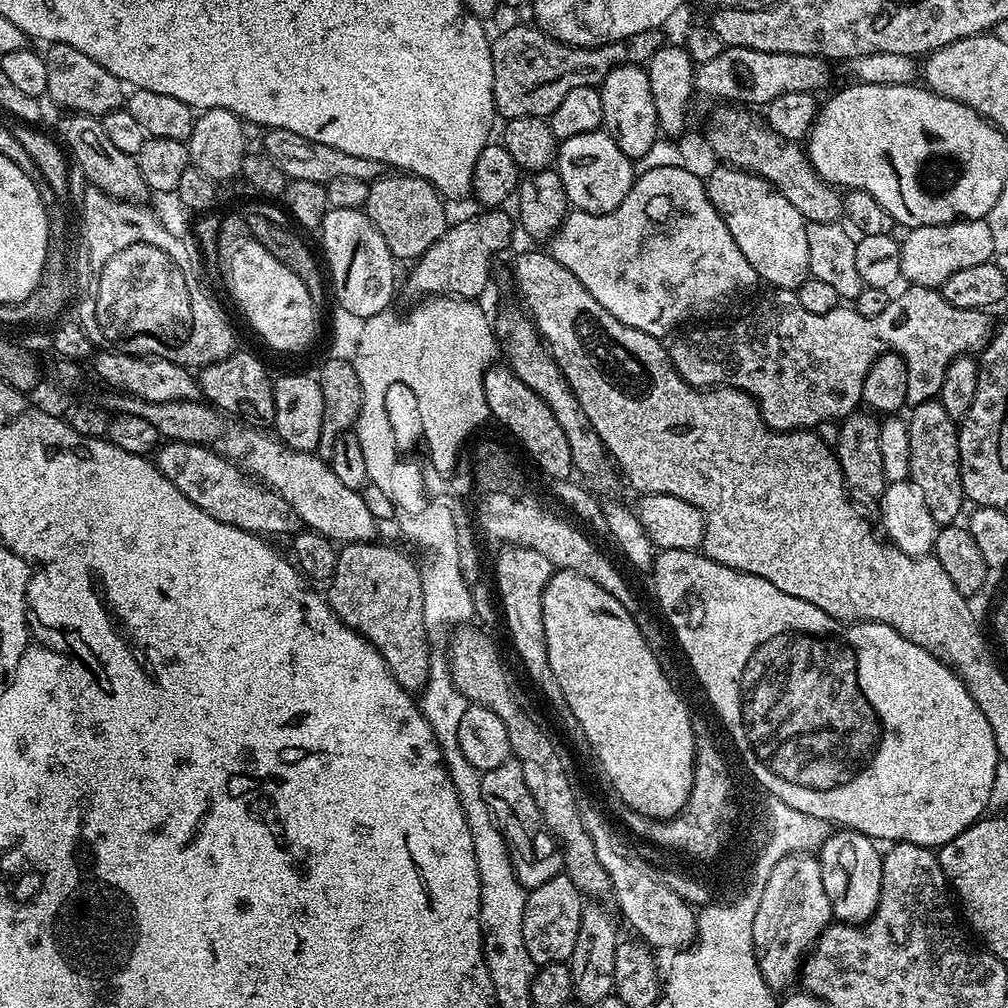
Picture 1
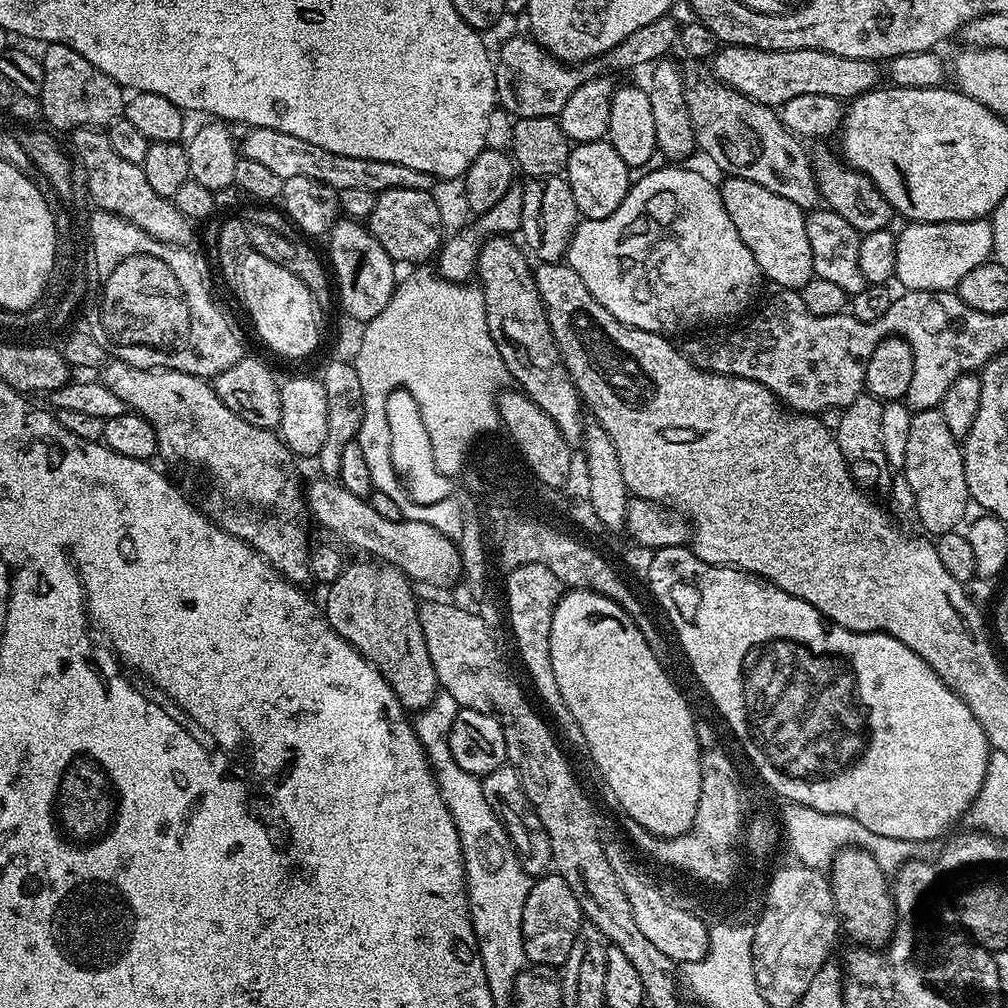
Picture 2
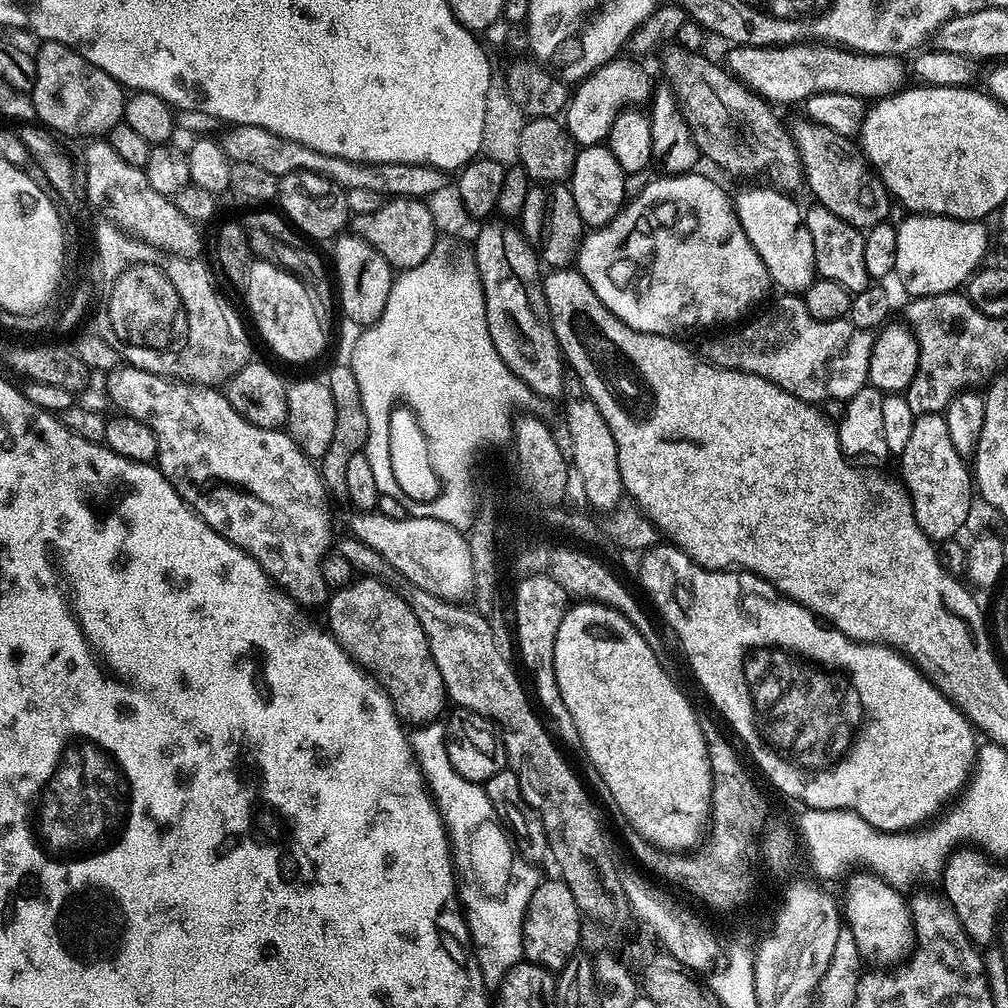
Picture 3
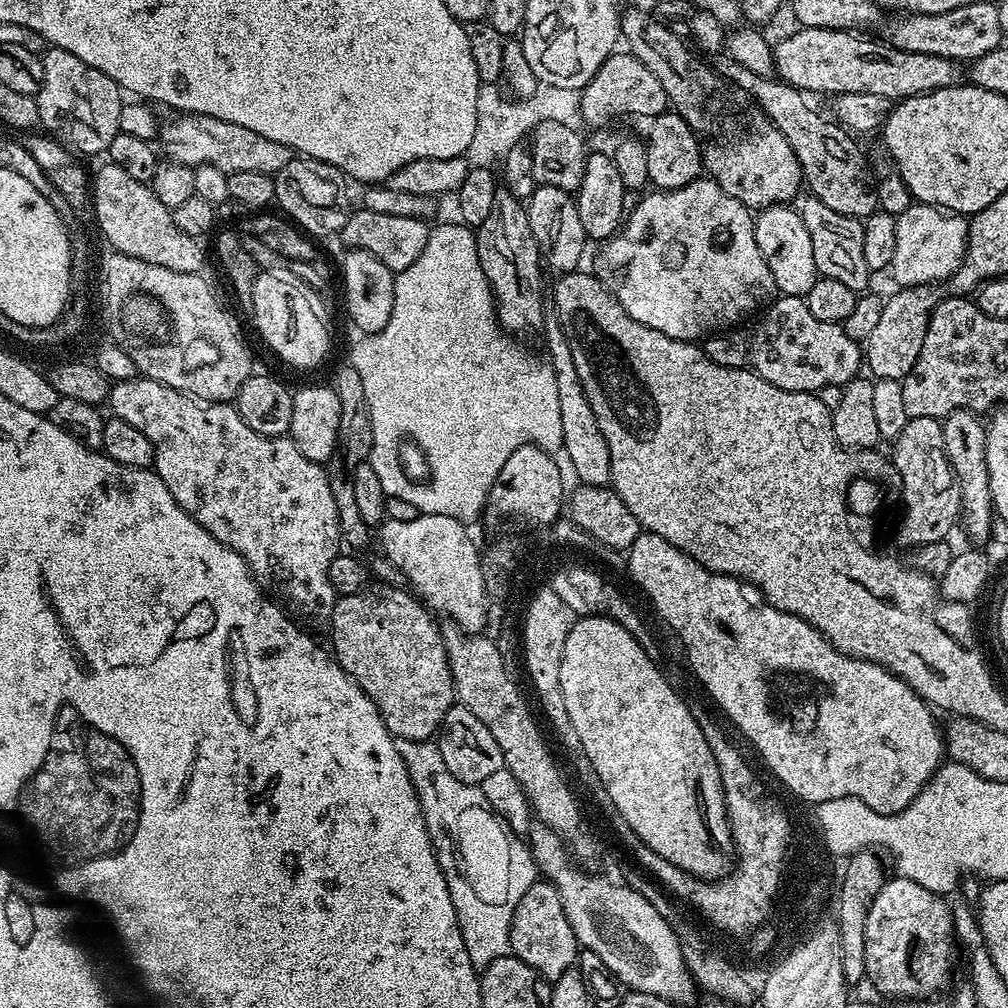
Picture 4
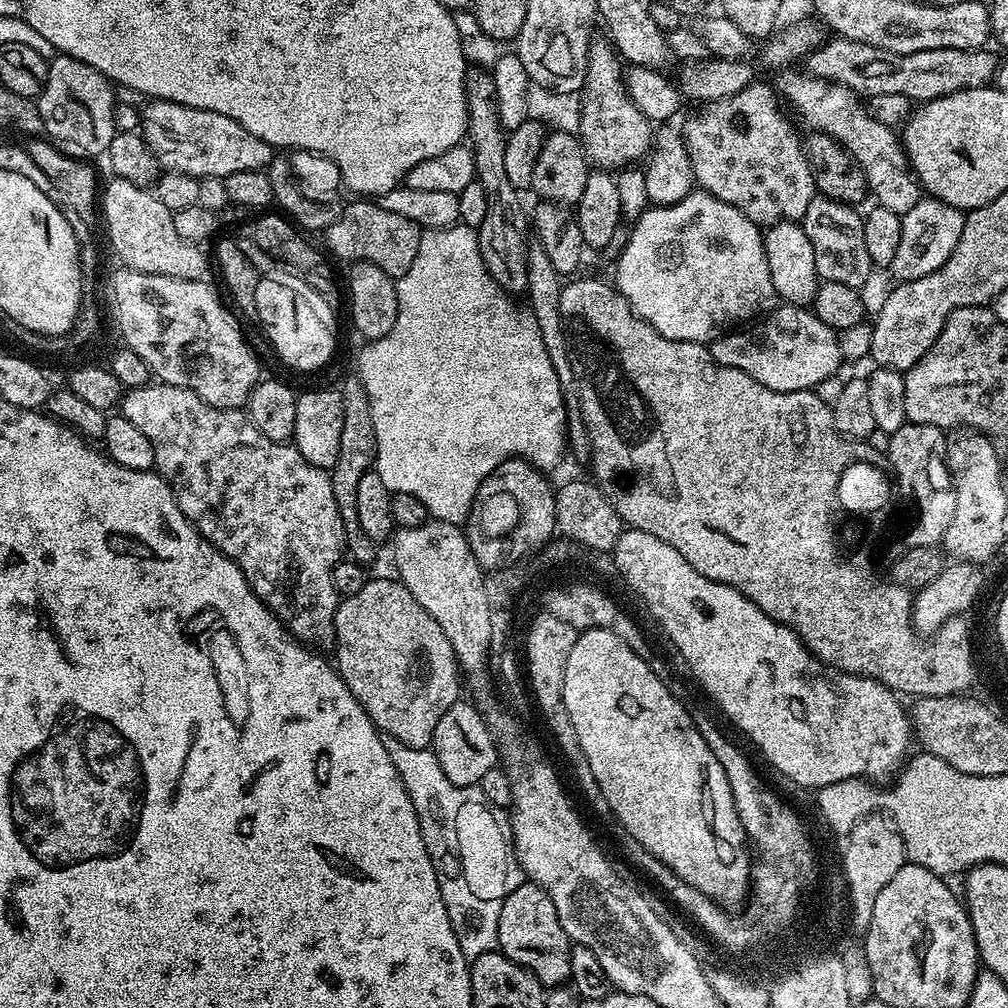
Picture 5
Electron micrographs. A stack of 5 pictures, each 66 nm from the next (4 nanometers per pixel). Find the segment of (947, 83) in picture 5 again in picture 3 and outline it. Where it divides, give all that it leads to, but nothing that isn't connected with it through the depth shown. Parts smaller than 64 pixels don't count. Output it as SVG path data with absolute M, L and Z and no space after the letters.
M795 42L771 48L732 46L727 49L729 52L726 66L737 79L778 106L799 105L819 92L854 94L868 102L873 98L892 96L905 87L905 61L899 56L871 56L834 43L816 43L818 44Z

